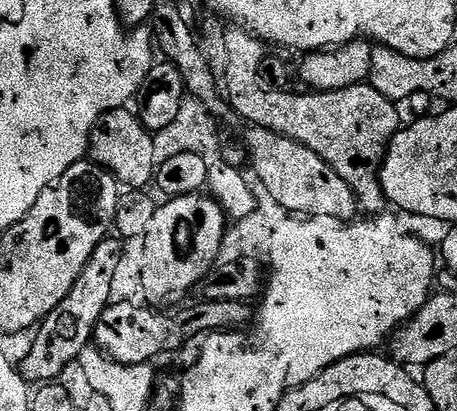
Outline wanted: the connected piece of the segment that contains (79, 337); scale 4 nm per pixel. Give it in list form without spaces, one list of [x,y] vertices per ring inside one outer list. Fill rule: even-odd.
[[[106,238],[90,254],[90,262],[78,274],[70,294],[50,310],[46,319],[40,321],[35,329],[30,350],[19,361],[18,367],[24,379],[33,385],[40,386],[45,382],[59,381],[60,375],[68,367],[79,361],[82,350],[89,347],[96,331],[98,318],[102,318],[102,310],[113,303],[112,287],[116,284],[116,275],[120,272],[120,263],[124,260],[124,248],[116,238]]]

